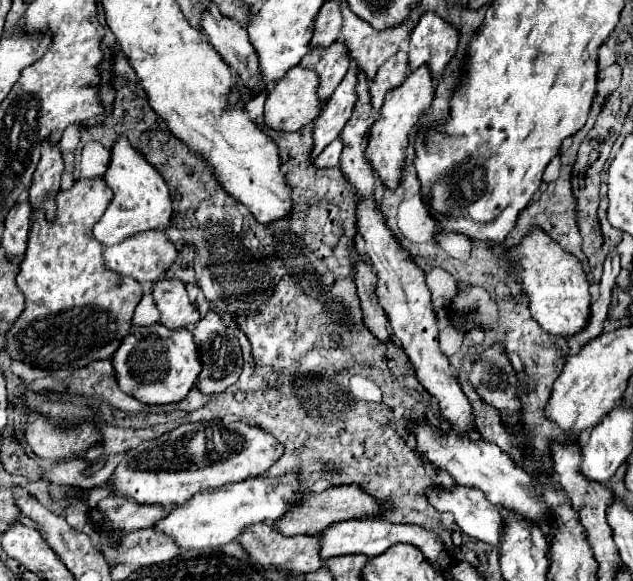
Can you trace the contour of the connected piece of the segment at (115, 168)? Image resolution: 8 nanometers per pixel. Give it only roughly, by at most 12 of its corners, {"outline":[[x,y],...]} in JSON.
{"outline":[[123,135],[103,181],[113,191],[93,227],[109,247],[169,225],[165,179]]}

